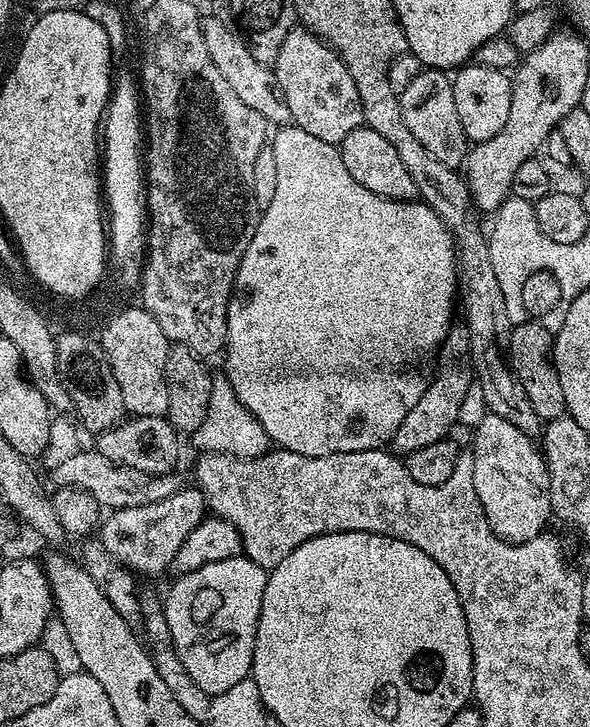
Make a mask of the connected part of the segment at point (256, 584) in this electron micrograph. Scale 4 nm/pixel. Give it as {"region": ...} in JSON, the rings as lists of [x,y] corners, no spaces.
{"region":[[[247,558],[210,562],[185,576],[173,579],[162,607],[170,638],[186,674],[210,697],[249,679],[269,569]]]}

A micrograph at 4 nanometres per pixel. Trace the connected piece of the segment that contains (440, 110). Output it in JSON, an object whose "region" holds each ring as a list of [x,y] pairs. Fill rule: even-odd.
{"region":[[[430,68],[416,72],[414,82],[399,93],[402,118],[406,118],[406,126],[414,133],[414,138],[442,162],[442,166],[459,169],[467,161],[470,141],[462,130],[462,122],[458,118],[458,106],[454,106],[454,90],[452,80],[447,71]]]}

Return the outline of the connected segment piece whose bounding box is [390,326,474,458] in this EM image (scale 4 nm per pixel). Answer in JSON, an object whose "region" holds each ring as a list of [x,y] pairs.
{"region":[[[464,326],[453,327],[448,333],[438,353],[438,367],[433,378],[428,383],[426,394],[418,398],[418,406],[402,418],[402,426],[398,426],[396,433],[392,435],[390,448],[397,457],[406,458],[414,454],[414,450],[422,450],[433,442],[445,439],[452,427],[457,427],[462,410],[462,402],[466,402],[466,390],[474,383],[472,371],[472,357],[468,355],[468,329]]]}

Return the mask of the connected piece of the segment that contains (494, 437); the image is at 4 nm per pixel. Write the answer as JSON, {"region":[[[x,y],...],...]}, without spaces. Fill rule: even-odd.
{"region":[[[491,414],[478,422],[471,436],[474,490],[478,490],[478,502],[482,502],[490,530],[511,544],[521,544],[541,535],[553,515],[548,466],[544,463],[544,453],[537,441],[518,430],[518,426],[506,422],[506,418]]]}

